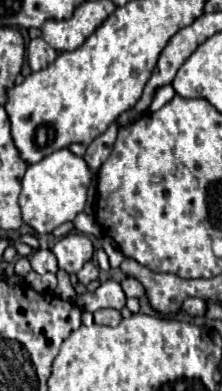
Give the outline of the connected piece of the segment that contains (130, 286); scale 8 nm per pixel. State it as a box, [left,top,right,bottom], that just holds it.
[122,278,144,298]

